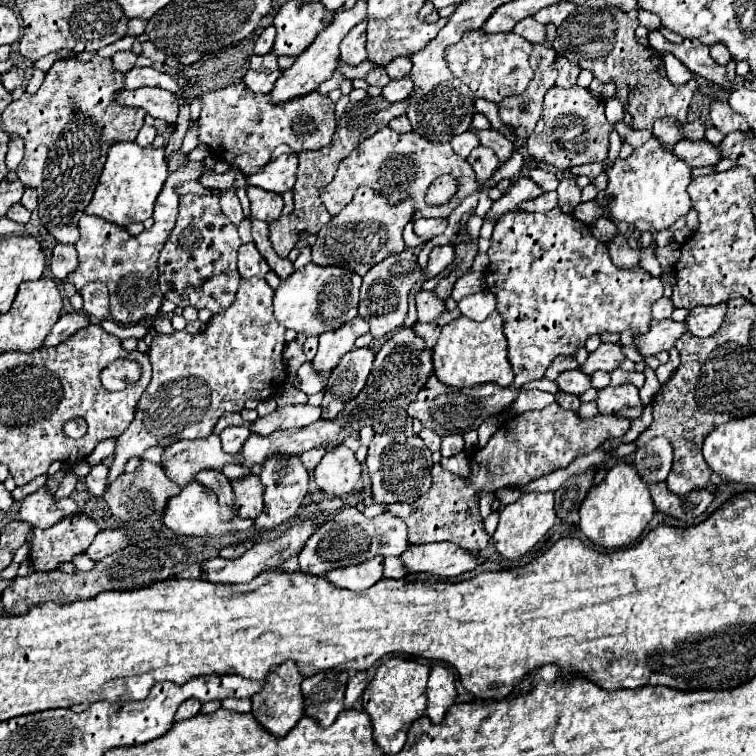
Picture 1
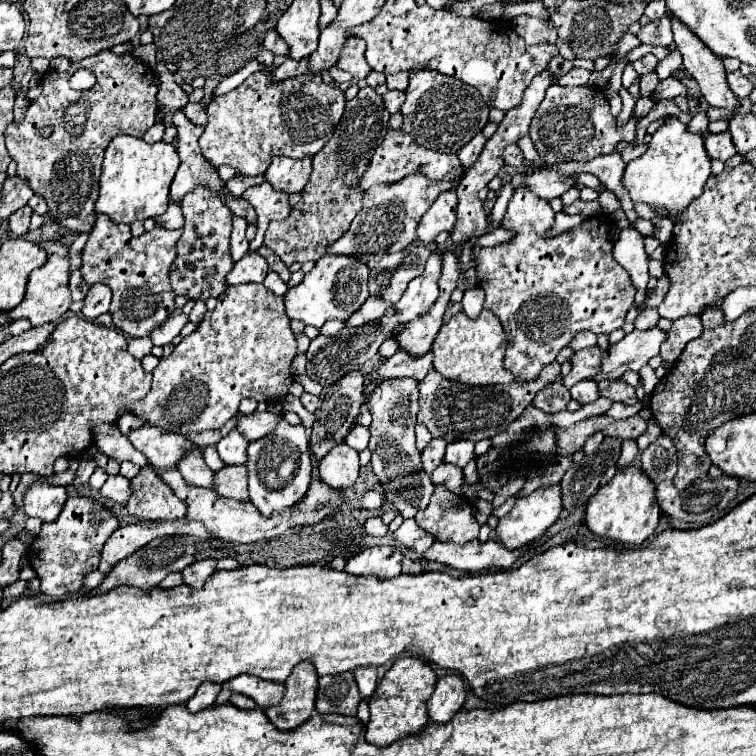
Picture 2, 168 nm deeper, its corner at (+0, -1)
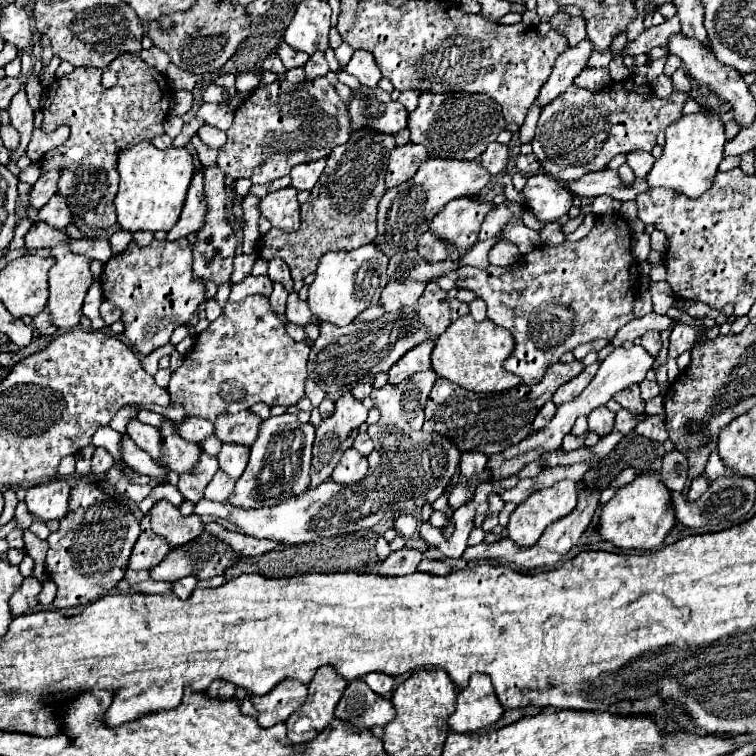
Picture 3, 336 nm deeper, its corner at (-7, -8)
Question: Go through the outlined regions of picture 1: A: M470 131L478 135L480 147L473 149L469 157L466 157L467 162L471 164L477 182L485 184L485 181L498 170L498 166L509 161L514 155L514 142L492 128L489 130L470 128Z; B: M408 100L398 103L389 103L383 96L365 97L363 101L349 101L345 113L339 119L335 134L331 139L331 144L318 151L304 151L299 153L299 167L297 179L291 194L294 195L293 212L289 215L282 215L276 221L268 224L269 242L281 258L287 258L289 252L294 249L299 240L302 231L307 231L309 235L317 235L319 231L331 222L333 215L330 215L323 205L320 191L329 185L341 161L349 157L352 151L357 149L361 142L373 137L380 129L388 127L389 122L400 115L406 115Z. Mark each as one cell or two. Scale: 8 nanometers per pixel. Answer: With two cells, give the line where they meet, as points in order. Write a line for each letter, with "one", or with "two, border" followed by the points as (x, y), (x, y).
A: two, border (480, 146), (489, 147), (496, 154), (500, 163)
B: one

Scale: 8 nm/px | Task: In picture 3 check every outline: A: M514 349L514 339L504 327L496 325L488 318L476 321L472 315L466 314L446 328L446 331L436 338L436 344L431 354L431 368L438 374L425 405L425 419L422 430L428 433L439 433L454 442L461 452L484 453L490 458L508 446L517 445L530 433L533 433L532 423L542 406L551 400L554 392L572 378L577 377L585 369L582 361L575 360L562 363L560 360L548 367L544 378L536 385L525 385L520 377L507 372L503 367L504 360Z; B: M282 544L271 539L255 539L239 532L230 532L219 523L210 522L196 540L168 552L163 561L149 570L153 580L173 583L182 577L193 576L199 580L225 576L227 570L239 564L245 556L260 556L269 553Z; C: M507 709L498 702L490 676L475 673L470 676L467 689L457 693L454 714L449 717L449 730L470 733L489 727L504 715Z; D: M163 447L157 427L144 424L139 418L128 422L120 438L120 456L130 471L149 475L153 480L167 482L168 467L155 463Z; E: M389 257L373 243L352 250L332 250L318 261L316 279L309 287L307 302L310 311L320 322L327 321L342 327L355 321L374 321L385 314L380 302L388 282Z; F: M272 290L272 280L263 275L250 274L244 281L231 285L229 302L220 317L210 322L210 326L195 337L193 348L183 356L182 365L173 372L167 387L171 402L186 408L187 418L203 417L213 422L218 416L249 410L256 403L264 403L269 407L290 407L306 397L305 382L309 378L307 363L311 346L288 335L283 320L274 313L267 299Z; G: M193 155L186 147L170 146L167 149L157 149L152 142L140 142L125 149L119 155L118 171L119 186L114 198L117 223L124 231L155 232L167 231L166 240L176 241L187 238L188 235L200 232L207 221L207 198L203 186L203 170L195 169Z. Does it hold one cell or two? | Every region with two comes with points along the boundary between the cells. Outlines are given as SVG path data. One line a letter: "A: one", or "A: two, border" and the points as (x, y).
A: two, border (439, 378), (447, 378), (469, 390), (482, 393), (506, 390), (521, 383)
B: two, border (205, 531), (214, 533), (245, 555)
C: one
D: two, border (125, 433), (139, 446), (154, 460)
E: two, border (378, 299), (370, 304), (355, 320)
F: two, border (266, 298), (262, 295), (250, 295), (239, 301), (229, 302)
G: two, border (196, 169), (187, 188), (178, 220), (168, 231)

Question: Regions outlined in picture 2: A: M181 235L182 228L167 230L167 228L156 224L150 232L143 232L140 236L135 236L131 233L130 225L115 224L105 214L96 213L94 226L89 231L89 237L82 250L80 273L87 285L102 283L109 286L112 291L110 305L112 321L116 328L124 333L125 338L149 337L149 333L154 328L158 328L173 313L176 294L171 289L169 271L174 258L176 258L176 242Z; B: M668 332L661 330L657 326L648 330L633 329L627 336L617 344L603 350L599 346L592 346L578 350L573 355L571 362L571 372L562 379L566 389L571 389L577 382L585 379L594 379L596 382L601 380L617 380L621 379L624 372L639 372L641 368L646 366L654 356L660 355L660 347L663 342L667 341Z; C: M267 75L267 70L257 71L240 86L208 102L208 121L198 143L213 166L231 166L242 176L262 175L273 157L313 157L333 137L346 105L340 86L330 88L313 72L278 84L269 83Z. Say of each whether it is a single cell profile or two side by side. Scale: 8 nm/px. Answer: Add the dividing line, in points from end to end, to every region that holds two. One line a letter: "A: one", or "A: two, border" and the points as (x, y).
A: one
B: two, border (606, 350), (600, 369), (594, 378)
C: one

